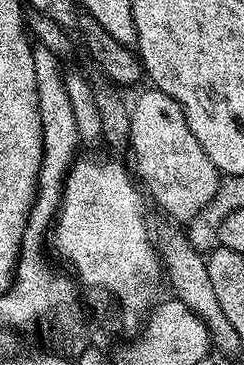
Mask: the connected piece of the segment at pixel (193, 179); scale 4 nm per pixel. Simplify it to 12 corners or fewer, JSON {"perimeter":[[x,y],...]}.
{"perimeter":[[130,104],[135,167],[171,221],[209,205],[220,171],[181,105]]}

